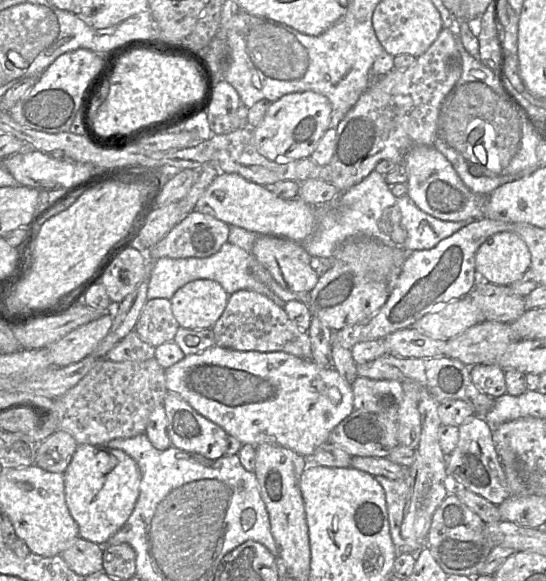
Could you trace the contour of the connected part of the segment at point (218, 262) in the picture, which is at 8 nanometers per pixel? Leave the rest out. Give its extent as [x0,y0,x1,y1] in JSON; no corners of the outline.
[147,242,286,308]

